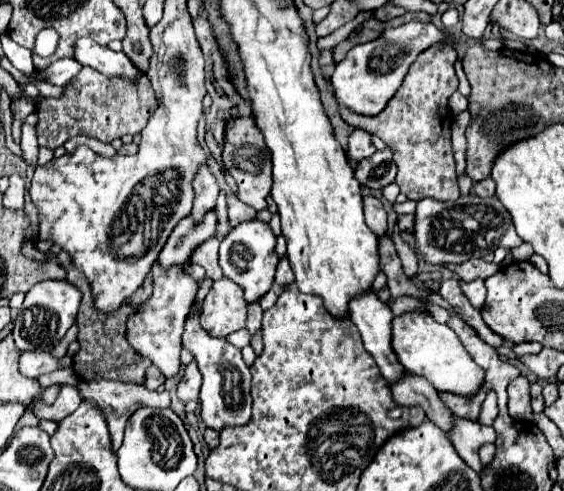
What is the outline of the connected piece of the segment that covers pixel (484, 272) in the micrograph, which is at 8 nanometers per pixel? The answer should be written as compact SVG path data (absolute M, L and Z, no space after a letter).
M472 259L472 261L466 261L462 265L446 265L446 267L452 269L464 281L488 279L488 277L492 277L500 269L496 263L488 263L484 259Z

